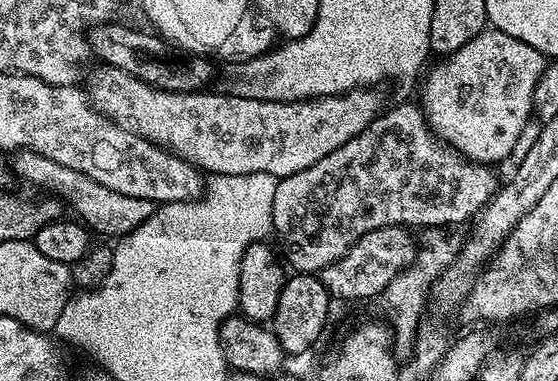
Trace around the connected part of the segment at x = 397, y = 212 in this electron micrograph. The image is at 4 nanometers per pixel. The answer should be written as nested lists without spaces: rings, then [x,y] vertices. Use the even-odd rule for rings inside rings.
[[[416,103],[413,104],[397,104],[390,112],[389,109],[382,111],[381,115],[371,122],[371,126],[367,126],[367,130],[363,130],[363,134],[351,138],[351,142],[343,142],[343,146],[339,146],[339,150],[331,150],[331,154],[327,154],[327,158],[319,158],[319,162],[315,162],[315,166],[311,166],[307,170],[299,170],[298,174],[284,176],[278,181],[272,207],[273,234],[274,237],[277,236],[279,244],[277,248],[279,252],[281,250],[286,260],[284,263],[287,266],[289,264],[293,268],[292,271],[299,274],[321,273],[327,266],[331,266],[339,258],[347,255],[365,234],[371,234],[371,230],[402,226],[408,226],[413,230],[418,230],[417,228],[445,230],[448,229],[448,224],[461,224],[464,220],[469,219],[472,221],[481,209],[493,199],[493,193],[499,188],[497,176],[493,173],[496,171],[490,165],[475,164],[473,161],[465,159],[451,145],[440,140],[433,133],[433,129],[429,127],[429,121],[426,120],[424,111]]]

